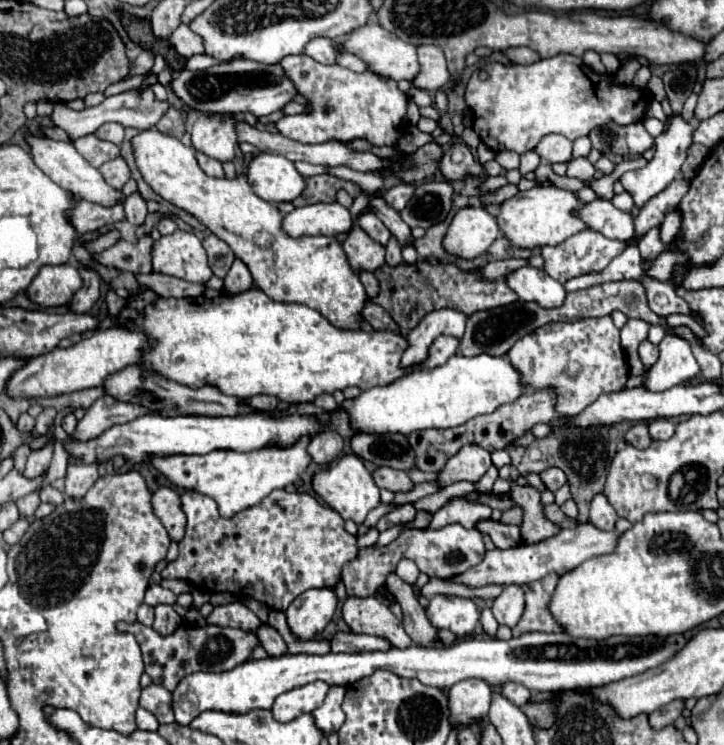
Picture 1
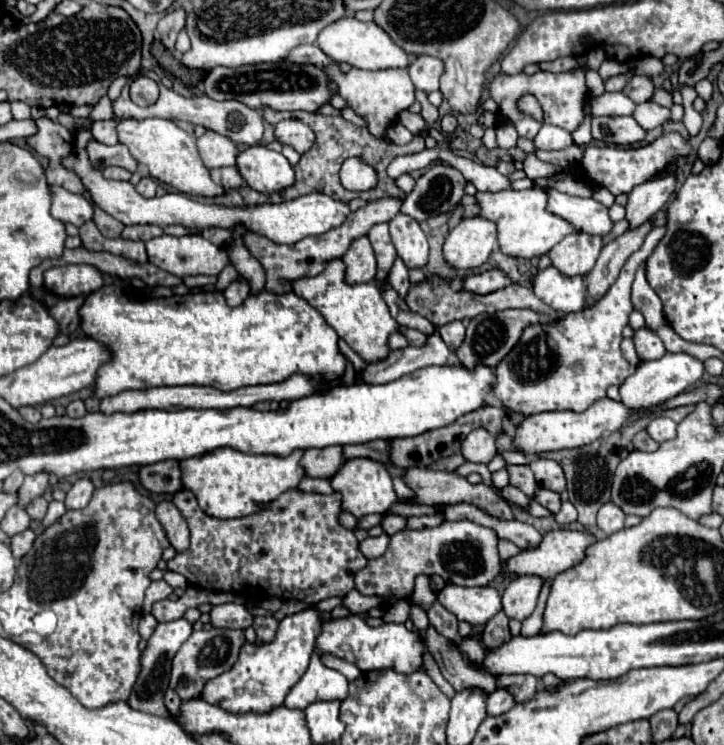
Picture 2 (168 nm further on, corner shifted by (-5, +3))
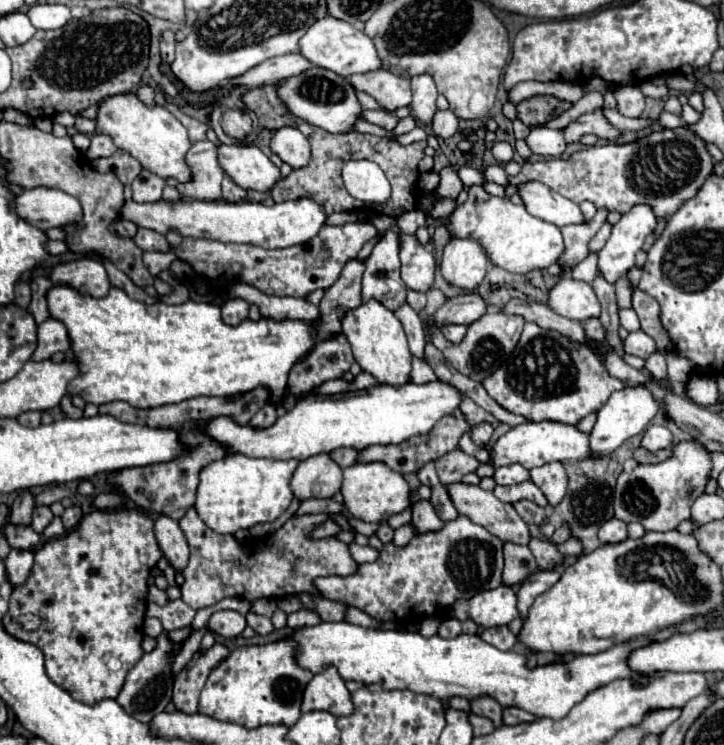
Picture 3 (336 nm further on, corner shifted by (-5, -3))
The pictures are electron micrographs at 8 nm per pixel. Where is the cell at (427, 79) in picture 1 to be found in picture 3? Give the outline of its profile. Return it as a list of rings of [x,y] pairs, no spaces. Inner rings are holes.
[[[422,74],[412,78],[412,102],[410,102],[410,114],[420,124],[432,124],[432,118],[436,114],[436,84],[432,76]]]

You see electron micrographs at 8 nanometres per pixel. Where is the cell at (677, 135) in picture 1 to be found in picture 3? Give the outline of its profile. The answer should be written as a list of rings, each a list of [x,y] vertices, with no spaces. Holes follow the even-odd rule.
[[[638,204],[624,214],[614,226],[606,246],[598,252],[598,272],[616,284],[636,262],[636,252],[642,248],[646,236],[654,230],[656,216],[650,206]]]

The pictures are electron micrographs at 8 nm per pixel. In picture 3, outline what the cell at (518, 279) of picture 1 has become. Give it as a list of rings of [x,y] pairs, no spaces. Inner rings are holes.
[[[560,278],[552,286],[548,306],[554,312],[578,322],[586,322],[590,318],[600,316],[600,302],[592,286],[572,278]]]

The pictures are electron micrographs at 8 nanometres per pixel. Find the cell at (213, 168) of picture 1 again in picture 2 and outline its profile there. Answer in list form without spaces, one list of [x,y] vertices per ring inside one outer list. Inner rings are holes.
[[[224,166],[224,168],[212,168],[210,176],[216,184],[222,184],[226,190],[234,190],[244,186],[244,180],[240,178],[240,172],[236,166]]]

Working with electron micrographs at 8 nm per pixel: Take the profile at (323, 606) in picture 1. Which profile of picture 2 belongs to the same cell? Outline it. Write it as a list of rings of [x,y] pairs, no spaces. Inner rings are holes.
[[[314,606],[300,610],[292,616],[286,616],[280,622],[274,642],[260,644],[258,648],[246,642],[240,650],[238,662],[228,672],[210,680],[202,690],[202,698],[228,712],[268,712],[274,706],[280,706],[288,690],[306,672],[320,632],[322,632],[322,620],[320,612]]]

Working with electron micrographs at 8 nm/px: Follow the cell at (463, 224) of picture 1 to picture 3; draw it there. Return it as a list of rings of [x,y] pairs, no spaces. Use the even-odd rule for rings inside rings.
[[[452,238],[440,260],[442,278],[458,288],[476,290],[482,284],[488,268],[488,258],[484,248],[468,238]]]

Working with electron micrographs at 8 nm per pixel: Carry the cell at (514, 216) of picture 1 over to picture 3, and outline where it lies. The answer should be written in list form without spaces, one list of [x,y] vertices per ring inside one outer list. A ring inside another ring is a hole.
[[[470,186],[466,202],[446,218],[444,226],[454,238],[478,240],[478,244],[486,248],[486,256],[494,266],[506,268],[514,274],[546,270],[564,252],[564,242],[558,226],[528,214],[522,204],[512,204],[508,198],[490,196],[482,186]]]

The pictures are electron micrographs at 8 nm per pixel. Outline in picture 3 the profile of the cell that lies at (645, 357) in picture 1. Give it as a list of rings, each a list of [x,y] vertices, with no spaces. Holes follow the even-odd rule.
[[[636,330],[636,332],[630,332],[628,338],[624,340],[624,350],[626,350],[626,354],[634,354],[634,356],[640,356],[646,360],[650,354],[656,352],[656,344],[646,332]]]

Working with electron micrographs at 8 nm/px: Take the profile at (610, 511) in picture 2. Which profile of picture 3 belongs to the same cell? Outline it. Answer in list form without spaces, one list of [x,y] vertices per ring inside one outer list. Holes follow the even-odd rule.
[[[612,518],[608,522],[604,522],[600,526],[600,532],[598,532],[598,538],[602,544],[618,544],[622,540],[628,538],[628,532],[626,532],[626,522],[618,520],[618,518]]]

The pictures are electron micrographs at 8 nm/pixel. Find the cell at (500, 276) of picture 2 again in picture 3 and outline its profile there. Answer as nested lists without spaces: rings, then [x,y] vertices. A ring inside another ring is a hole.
[[[466,294],[446,300],[436,310],[432,322],[436,328],[444,328],[446,324],[472,324],[484,312],[488,312],[488,304],[478,294]]]

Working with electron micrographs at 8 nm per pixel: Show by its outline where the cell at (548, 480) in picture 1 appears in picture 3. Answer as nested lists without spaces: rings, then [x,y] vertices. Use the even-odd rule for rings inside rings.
[[[562,462],[542,464],[530,470],[530,478],[544,492],[550,506],[558,506],[568,490],[568,476]]]

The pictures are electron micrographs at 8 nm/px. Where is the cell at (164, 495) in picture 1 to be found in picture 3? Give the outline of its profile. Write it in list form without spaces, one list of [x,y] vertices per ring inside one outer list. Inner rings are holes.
[[[158,516],[154,522],[154,536],[156,536],[160,552],[172,564],[172,568],[176,572],[184,570],[188,564],[190,550],[188,550],[188,542],[186,542],[178,522],[168,516]]]

